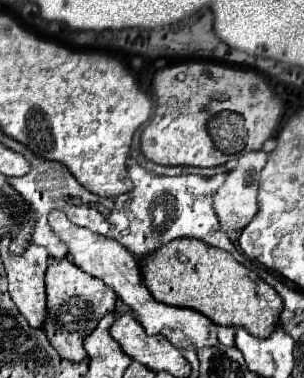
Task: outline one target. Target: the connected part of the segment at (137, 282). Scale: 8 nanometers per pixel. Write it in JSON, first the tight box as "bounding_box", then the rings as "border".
{"bounding_box":[48,210,218,350],"border":[[[52,210],[48,214],[48,224],[50,224],[52,232],[68,246],[68,256],[74,260],[74,264],[80,270],[88,272],[90,276],[104,280],[104,284],[110,286],[126,306],[132,308],[136,320],[144,326],[146,334],[162,334],[176,348],[188,348],[188,350],[198,350],[204,346],[218,344],[218,336],[216,336],[218,326],[212,320],[208,320],[204,314],[190,310],[190,308],[162,304],[150,296],[148,288],[142,284],[136,256],[132,252],[128,252],[120,242],[116,242],[114,238],[108,238],[108,236],[96,234],[88,228],[72,224],[62,210]]]}

